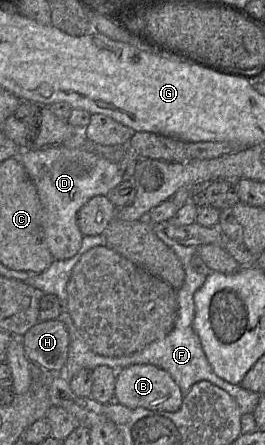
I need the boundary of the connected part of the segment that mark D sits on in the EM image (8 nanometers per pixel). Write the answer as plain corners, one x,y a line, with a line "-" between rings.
63,144
41,149
21,149
17,158
36,187
42,207
42,229
53,259
72,258
78,252
83,238
77,224
78,211
92,197
106,196
123,181
120,168
93,151
69,148

